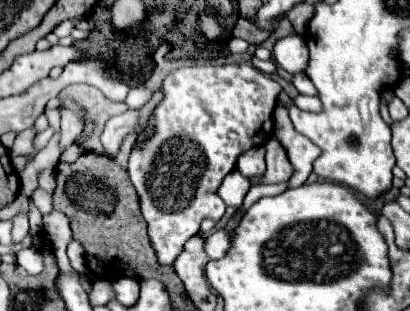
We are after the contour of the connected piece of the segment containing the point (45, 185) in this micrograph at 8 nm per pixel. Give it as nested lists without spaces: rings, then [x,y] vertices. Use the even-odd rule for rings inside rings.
[[[46,169],[38,175],[38,184],[48,193],[53,193],[56,188],[54,170]]]

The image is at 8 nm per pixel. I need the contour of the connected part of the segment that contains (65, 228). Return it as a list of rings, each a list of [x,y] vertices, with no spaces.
[[[52,212],[52,214],[44,216],[44,230],[50,232],[50,236],[52,236],[54,254],[58,258],[58,266],[60,269],[67,273],[73,272],[66,253],[68,242],[72,240],[72,232],[70,232],[68,218],[62,212]]]

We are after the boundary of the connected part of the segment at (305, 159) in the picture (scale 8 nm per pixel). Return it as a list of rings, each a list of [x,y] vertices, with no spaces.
[[[278,106],[274,110],[274,138],[284,146],[286,154],[288,154],[288,160],[292,162],[294,166],[294,172],[288,180],[288,188],[298,188],[302,186],[308,176],[312,174],[312,162],[318,158],[320,154],[320,148],[314,146],[308,138],[300,136],[290,118],[288,118],[288,108],[284,106]]]

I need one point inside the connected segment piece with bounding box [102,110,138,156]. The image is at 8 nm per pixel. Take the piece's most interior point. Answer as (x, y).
(116, 128)

